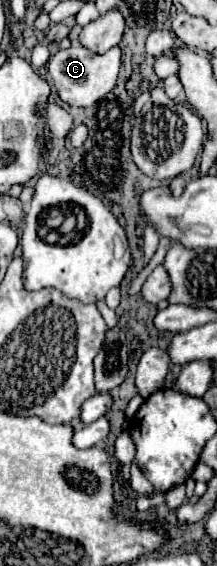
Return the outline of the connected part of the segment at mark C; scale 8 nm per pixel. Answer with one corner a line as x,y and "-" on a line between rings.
72,45
70,49
56,51
48,59
48,73
58,91
58,97
70,107
90,107
98,99
108,95
116,85
118,69
120,69
120,47
112,47
104,55
94,55
92,51
80,45

